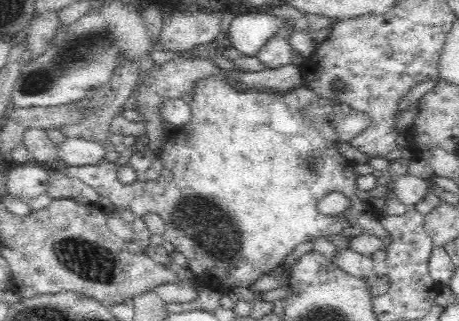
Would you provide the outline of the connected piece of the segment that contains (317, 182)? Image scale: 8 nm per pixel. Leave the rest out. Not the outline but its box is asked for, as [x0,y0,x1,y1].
[66,74,388,293]

